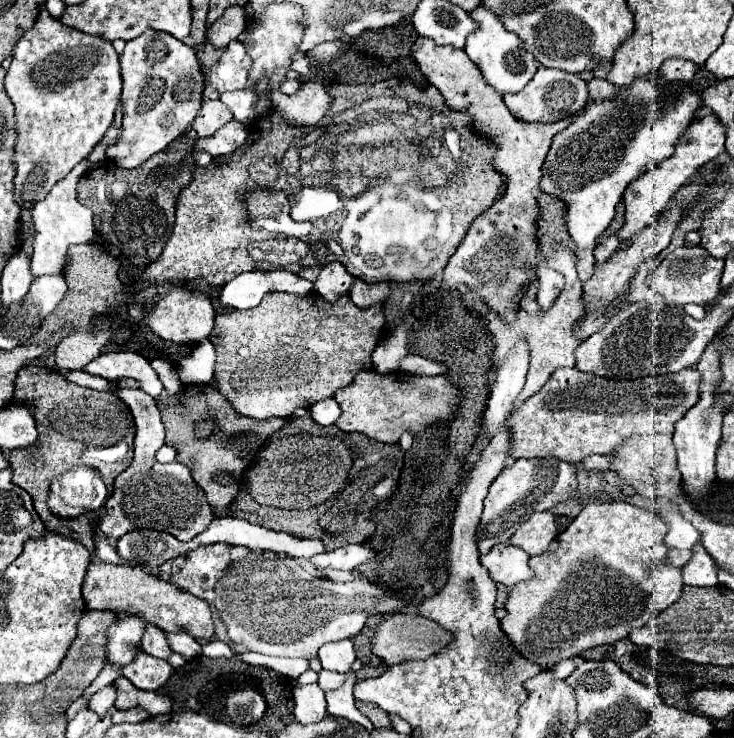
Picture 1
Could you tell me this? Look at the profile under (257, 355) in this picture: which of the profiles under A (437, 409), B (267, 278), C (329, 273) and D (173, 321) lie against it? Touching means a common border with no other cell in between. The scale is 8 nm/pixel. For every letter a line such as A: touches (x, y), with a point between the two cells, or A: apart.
A: touches (352, 379)
B: touches (272, 291)
C: touches (326, 301)
D: touches (212, 327)

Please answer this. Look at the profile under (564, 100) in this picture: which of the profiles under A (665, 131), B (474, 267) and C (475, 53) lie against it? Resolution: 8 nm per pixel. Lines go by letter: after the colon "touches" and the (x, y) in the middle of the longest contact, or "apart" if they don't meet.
A: touches (580, 111)
B: touches (528, 121)
C: touches (526, 85)

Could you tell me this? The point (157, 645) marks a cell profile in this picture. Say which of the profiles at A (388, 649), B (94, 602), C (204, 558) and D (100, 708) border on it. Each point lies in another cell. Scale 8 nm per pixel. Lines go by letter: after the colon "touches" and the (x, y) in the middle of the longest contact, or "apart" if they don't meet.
A: apart
B: touches (157, 627)
C: apart
D: apart

